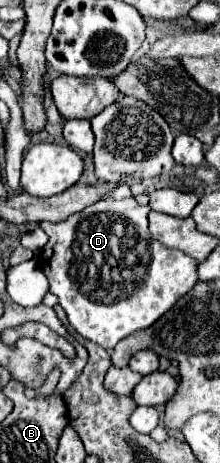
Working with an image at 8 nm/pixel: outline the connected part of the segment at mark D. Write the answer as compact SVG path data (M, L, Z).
M101 200L73 216L65 222L39 222L39 226L49 236L49 242L39 254L39 264L51 284L51 292L59 298L59 304L67 312L71 326L87 340L99 344L105 350L113 350L125 336L149 328L157 318L161 318L183 294L187 294L197 278L197 260L181 250L173 250L157 242L147 224L149 206L137 204L137 200Z

